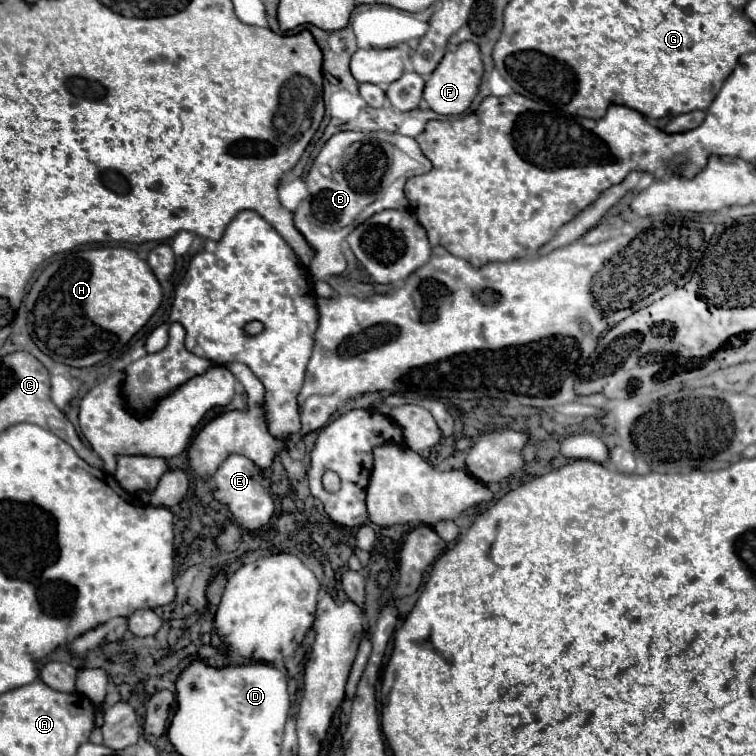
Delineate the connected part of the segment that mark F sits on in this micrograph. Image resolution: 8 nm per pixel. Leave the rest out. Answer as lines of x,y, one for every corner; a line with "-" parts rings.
464,42
452,50
448,50
434,70
434,74
428,78
424,88
424,100
430,110
438,114
462,114
470,108
474,96
478,94
480,80
484,74
484,64
480,56
480,48
472,42

